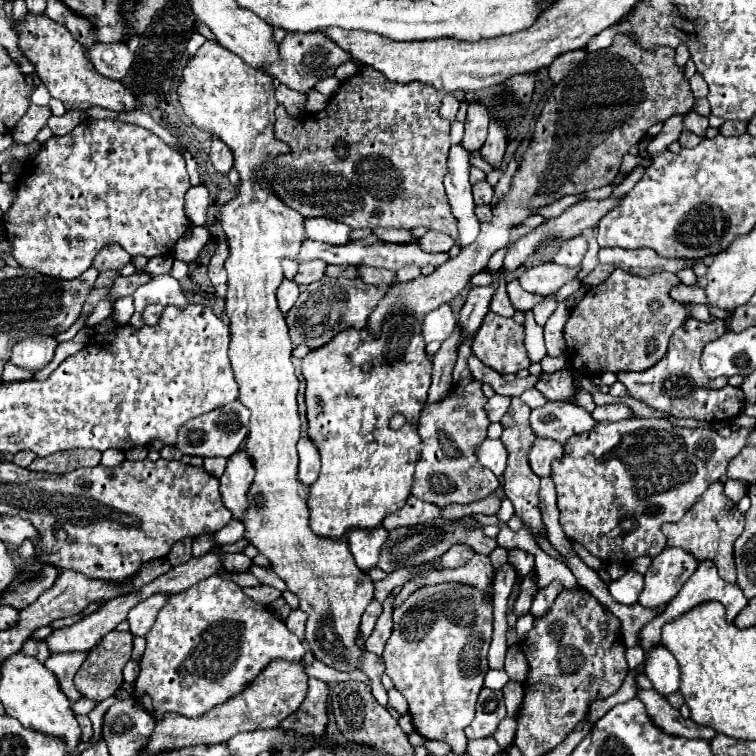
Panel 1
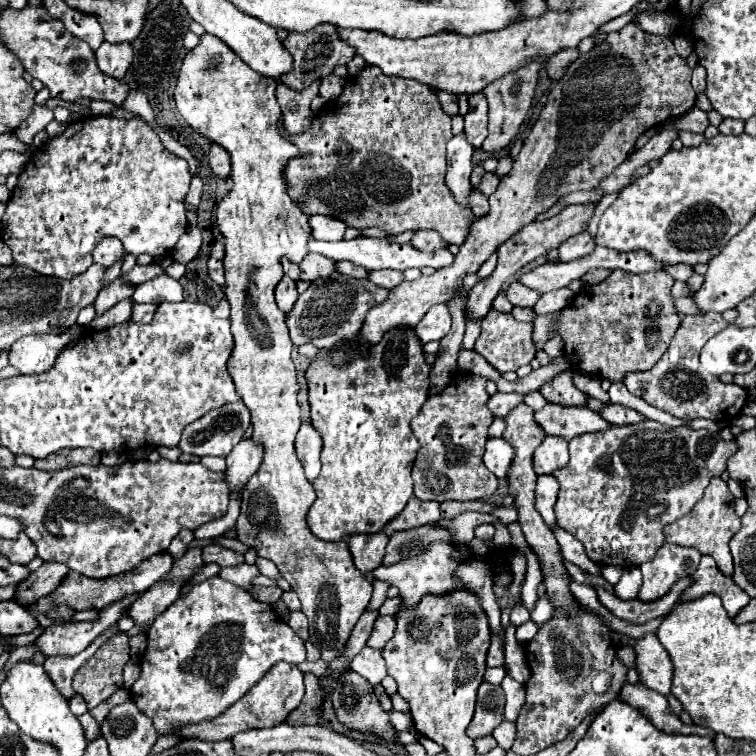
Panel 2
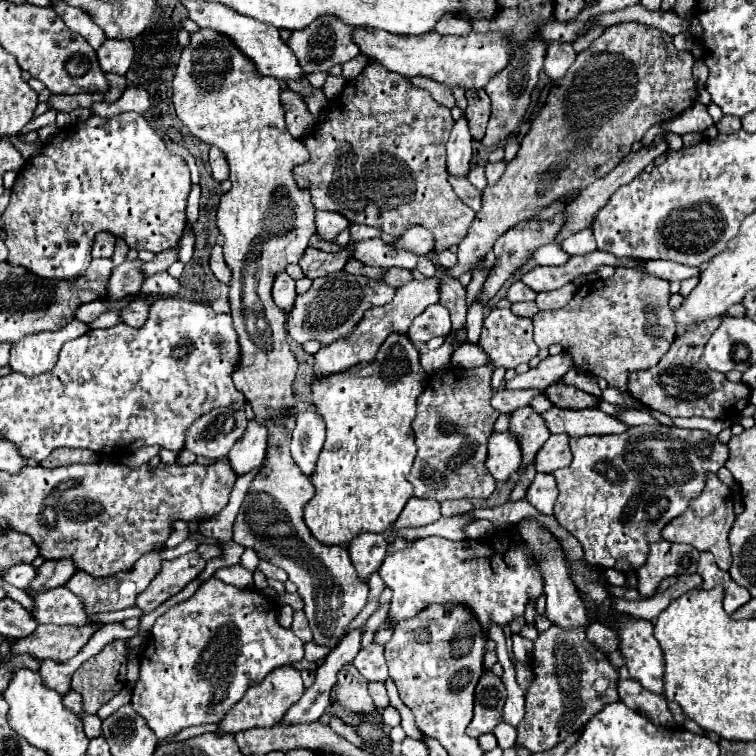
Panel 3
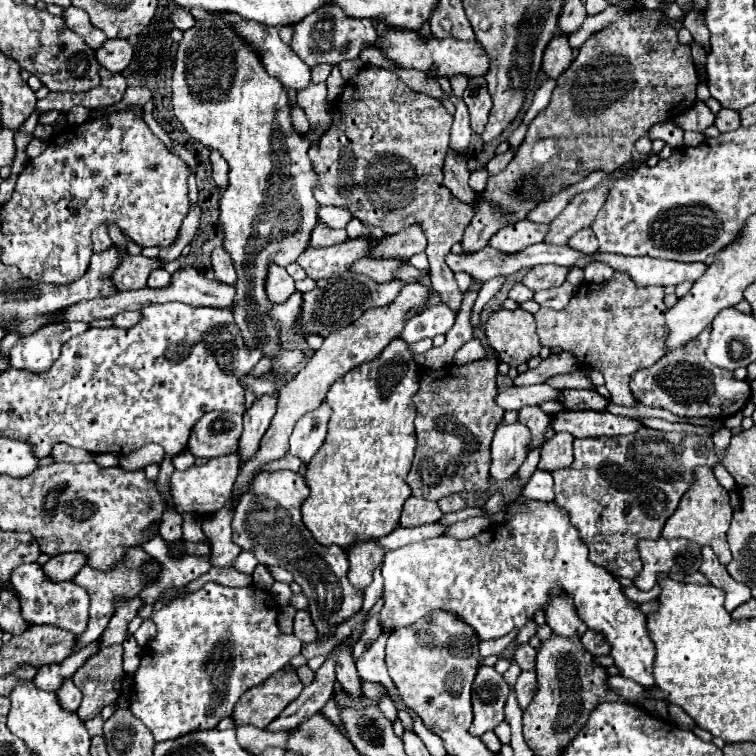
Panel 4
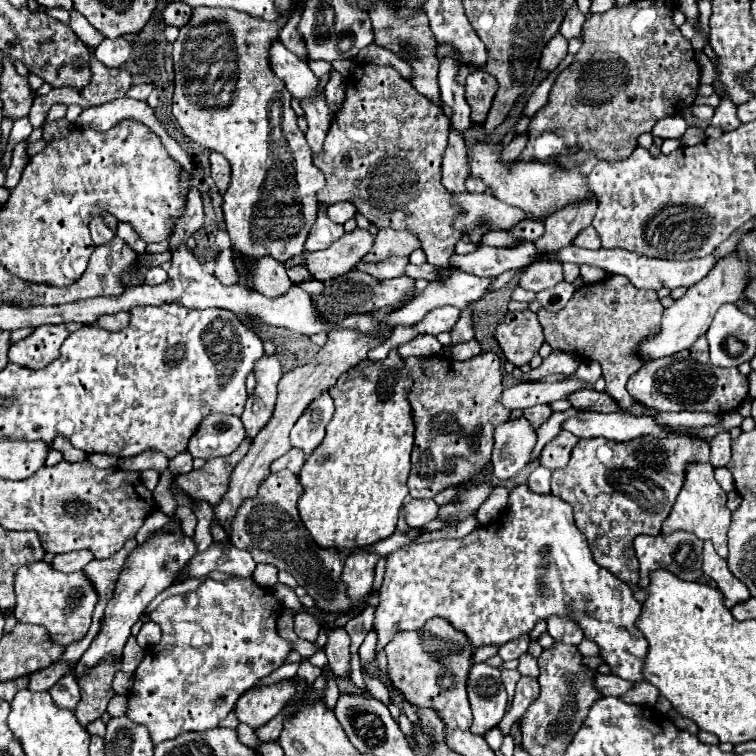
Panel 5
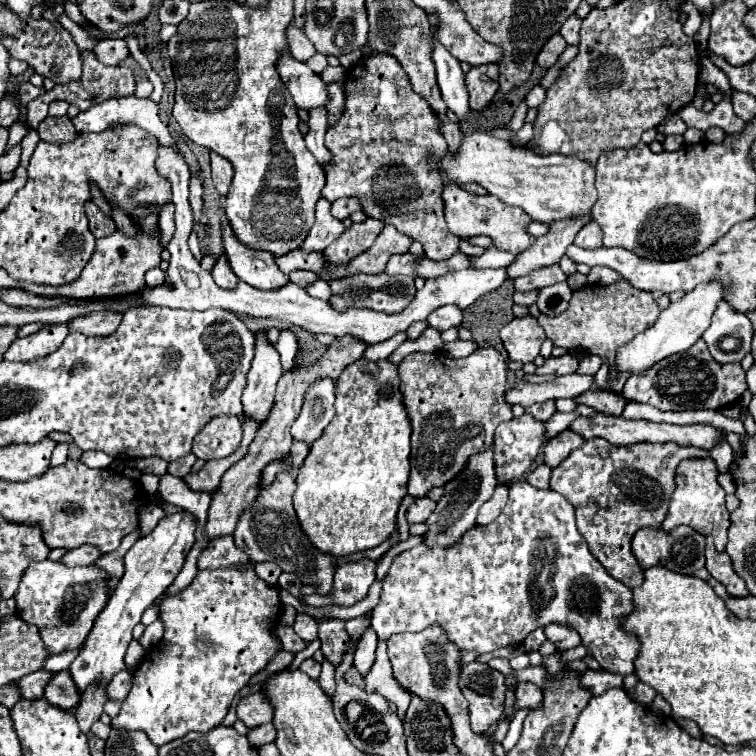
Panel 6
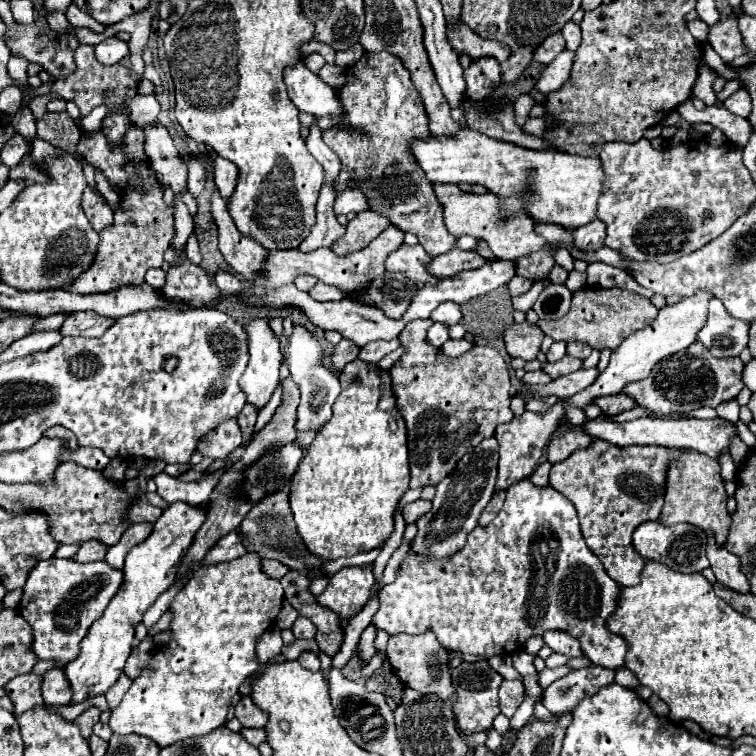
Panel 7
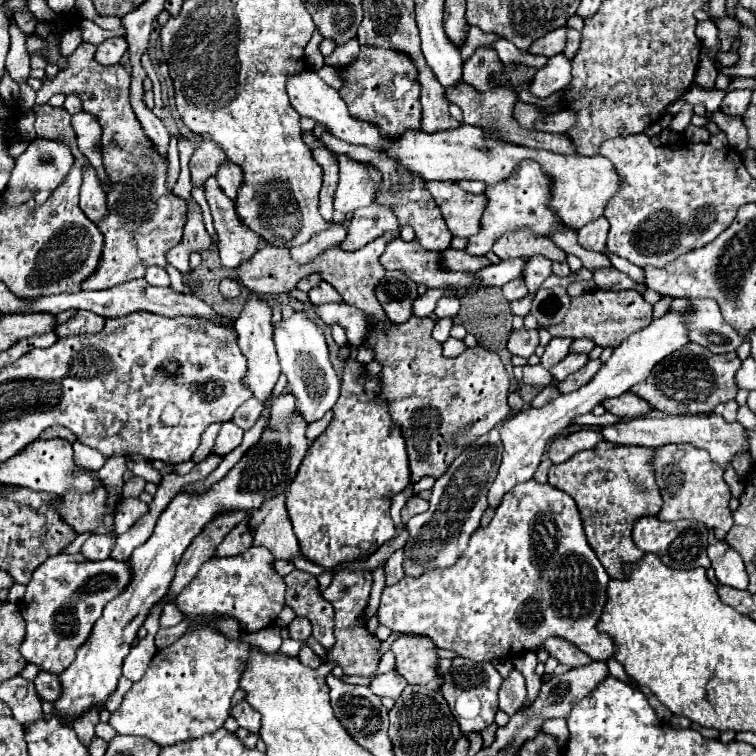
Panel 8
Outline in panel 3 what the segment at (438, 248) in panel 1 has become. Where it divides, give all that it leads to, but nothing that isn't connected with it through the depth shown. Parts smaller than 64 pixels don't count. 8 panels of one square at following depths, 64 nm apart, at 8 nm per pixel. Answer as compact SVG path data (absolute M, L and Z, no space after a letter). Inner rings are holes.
M412 226L400 236L400 240L394 246L414 254L430 254L434 250L434 238L432 238L432 232L428 232L426 228Z

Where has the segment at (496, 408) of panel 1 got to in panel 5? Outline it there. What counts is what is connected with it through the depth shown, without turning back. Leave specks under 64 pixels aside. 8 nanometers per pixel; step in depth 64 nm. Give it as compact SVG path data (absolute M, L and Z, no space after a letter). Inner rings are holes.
M568 378L564 382L554 382L554 384L546 384L546 382L528 382L528 384L516 384L512 388L506 388L502 392L502 404L508 410L514 408L528 408L528 406L536 406L536 404L548 404L560 398L568 398L568 394L584 388L586 384L576 380L576 378Z

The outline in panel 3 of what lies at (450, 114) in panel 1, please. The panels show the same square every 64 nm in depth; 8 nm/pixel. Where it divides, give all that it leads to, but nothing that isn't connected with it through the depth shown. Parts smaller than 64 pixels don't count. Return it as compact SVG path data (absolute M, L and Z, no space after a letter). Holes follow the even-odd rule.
M410 78L410 80L412 80L412 84L428 90L428 92L430 92L440 104L444 104L446 108L454 108L454 106L456 106L456 100L454 100L450 88L444 88L442 84L436 84L436 82L426 80L426 78Z

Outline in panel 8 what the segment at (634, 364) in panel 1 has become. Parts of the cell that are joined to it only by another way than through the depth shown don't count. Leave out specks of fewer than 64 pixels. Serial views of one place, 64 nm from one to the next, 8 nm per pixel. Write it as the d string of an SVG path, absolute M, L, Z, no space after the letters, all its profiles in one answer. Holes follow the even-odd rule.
M592 290L578 298L572 298L572 306L570 306L566 318L560 324L548 326L546 330L554 338L556 336L566 336L572 340L590 338L596 346L616 348L632 332L646 328L650 322L652 322L652 304L648 304L638 292L634 292L634 290L622 290L622 292Z

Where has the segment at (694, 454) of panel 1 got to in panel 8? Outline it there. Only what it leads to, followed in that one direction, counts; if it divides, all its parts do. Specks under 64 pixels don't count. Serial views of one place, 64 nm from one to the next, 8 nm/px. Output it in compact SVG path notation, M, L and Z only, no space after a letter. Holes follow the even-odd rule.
M602 440L592 450L576 452L570 460L552 464L548 474L550 486L574 498L588 544L612 578L624 576L624 564L636 564L644 556L630 536L634 522L642 516L656 516L662 508L660 488L652 472L652 456L654 450L650 448L618 446Z

